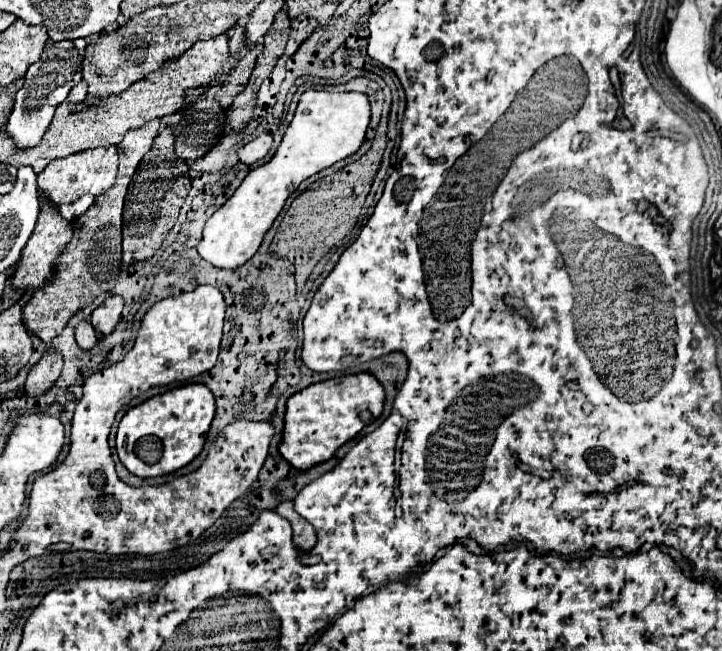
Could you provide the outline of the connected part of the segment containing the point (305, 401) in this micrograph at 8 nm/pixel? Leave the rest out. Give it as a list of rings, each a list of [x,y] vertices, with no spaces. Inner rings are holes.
[[[356,373],[314,383],[294,393],[286,403],[284,435],[278,445],[280,455],[298,471],[306,471],[328,461],[338,447],[356,437],[368,423],[380,417],[384,389],[370,373]]]

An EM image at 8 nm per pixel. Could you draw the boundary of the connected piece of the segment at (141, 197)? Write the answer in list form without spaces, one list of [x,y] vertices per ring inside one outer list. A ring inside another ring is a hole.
[[[164,127],[154,139],[152,149],[144,155],[140,167],[136,169],[132,183],[128,187],[126,205],[124,205],[124,263],[136,263],[150,259],[166,239],[168,231],[174,227],[178,213],[188,197],[190,177],[186,161],[174,155],[174,135],[170,127]]]

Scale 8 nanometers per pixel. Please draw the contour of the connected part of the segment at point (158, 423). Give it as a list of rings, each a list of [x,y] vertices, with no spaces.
[[[188,383],[146,399],[132,407],[118,425],[118,459],[138,477],[158,477],[186,467],[204,447],[214,409],[214,395],[202,383]]]

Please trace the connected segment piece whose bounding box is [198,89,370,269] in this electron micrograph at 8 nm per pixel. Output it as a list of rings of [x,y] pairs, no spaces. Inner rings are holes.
[[[304,91],[274,157],[252,169],[236,193],[206,221],[204,237],[198,243],[200,257],[220,269],[236,269],[252,259],[290,193],[296,191],[304,179],[356,153],[364,141],[368,121],[370,103],[364,93]]]

